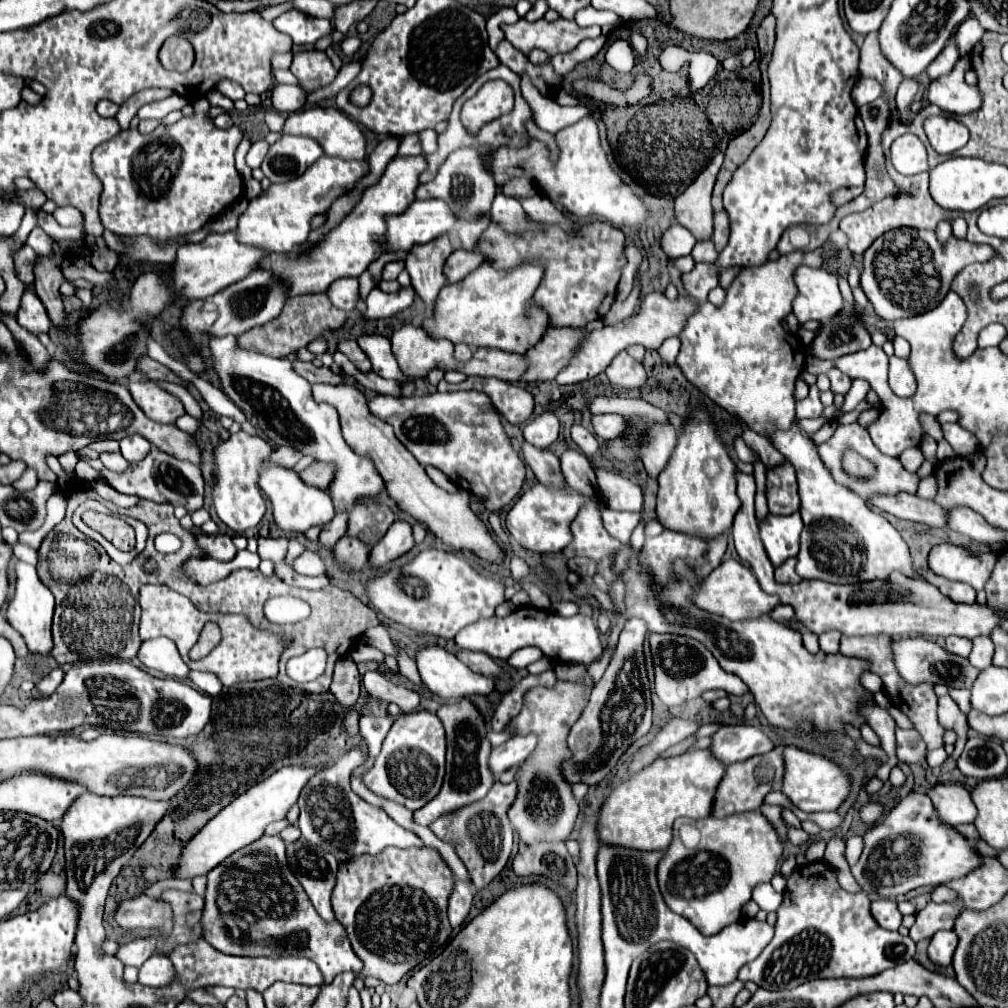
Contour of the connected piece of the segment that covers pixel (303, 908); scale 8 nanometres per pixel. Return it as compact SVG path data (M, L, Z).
M264 835L252 845L232 853L208 873L202 929L202 937L214 949L228 955L272 959L304 955L320 965L324 983L332 983L338 973L360 973L364 967L352 951L344 927L338 921L322 921L312 907L308 895L288 869L284 841L280 837Z

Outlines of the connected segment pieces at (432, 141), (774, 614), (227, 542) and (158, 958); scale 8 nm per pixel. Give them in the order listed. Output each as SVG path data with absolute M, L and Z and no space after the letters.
M428 129L428 131L422 131L420 133L420 145L422 145L422 151L424 153L434 153L436 151L436 131L434 129Z
M778 605L774 611L770 611L770 617L772 617L774 621L784 623L784 621L788 621L788 619L794 619L794 609L788 607L788 605Z
M198 533L194 535L196 547L204 551L204 557L216 559L216 561L232 561L236 555L236 547L228 535L206 535Z
M152 955L138 973L138 981L146 987L166 987L174 981L174 967L166 955Z

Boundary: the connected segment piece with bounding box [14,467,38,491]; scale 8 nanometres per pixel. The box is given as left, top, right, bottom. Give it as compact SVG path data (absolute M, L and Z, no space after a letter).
M28 467L28 469L22 473L22 479L14 483L14 487L18 487L20 491L24 491L24 489L32 489L36 483L38 483L38 477L36 477L36 473Z

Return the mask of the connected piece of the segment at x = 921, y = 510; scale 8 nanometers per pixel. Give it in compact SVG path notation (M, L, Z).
M896 493L896 495L874 495L870 497L870 505L886 511L898 519L908 519L916 523L924 523L928 527L946 527L944 509L928 499L920 499L918 495L910 493Z

